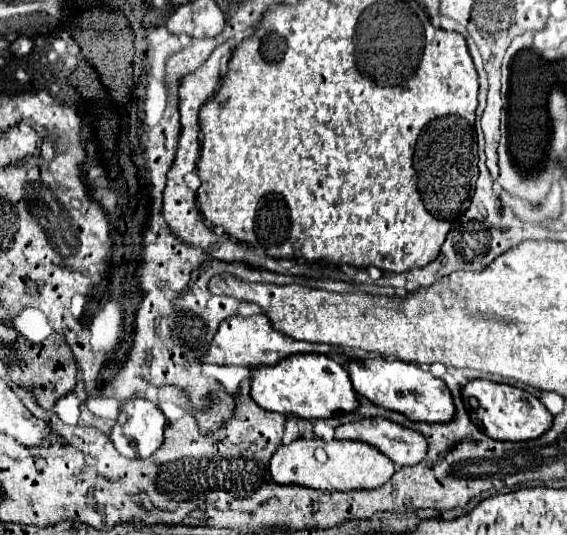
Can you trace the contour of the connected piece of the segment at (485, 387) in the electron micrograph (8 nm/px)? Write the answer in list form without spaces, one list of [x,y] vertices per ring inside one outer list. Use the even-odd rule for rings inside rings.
[[[469,380],[463,388],[461,388],[461,398],[463,404],[467,408],[469,414],[477,412],[477,426],[479,430],[483,430],[489,438],[495,440],[533,440],[539,438],[549,426],[551,426],[551,412],[547,412],[547,408],[529,392],[509,386],[509,384],[499,384],[499,382],[491,382],[491,380]],[[475,398],[477,400],[477,408],[473,410],[469,406],[469,400]]]

